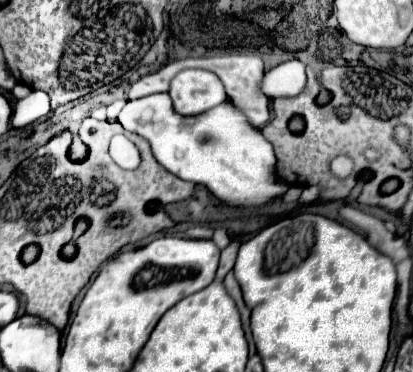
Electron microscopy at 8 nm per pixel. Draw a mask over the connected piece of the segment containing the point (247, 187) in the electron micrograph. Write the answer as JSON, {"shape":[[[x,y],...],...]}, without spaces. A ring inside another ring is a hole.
{"shape":[[[150,94],[138,100],[128,100],[118,116],[118,122],[124,130],[144,136],[152,146],[152,154],[166,170],[182,180],[206,186],[226,206],[262,206],[268,204],[268,200],[260,202],[260,198],[276,198],[290,188],[276,176],[276,156],[272,144],[230,100],[198,116],[180,116],[174,112],[168,94]]]}

